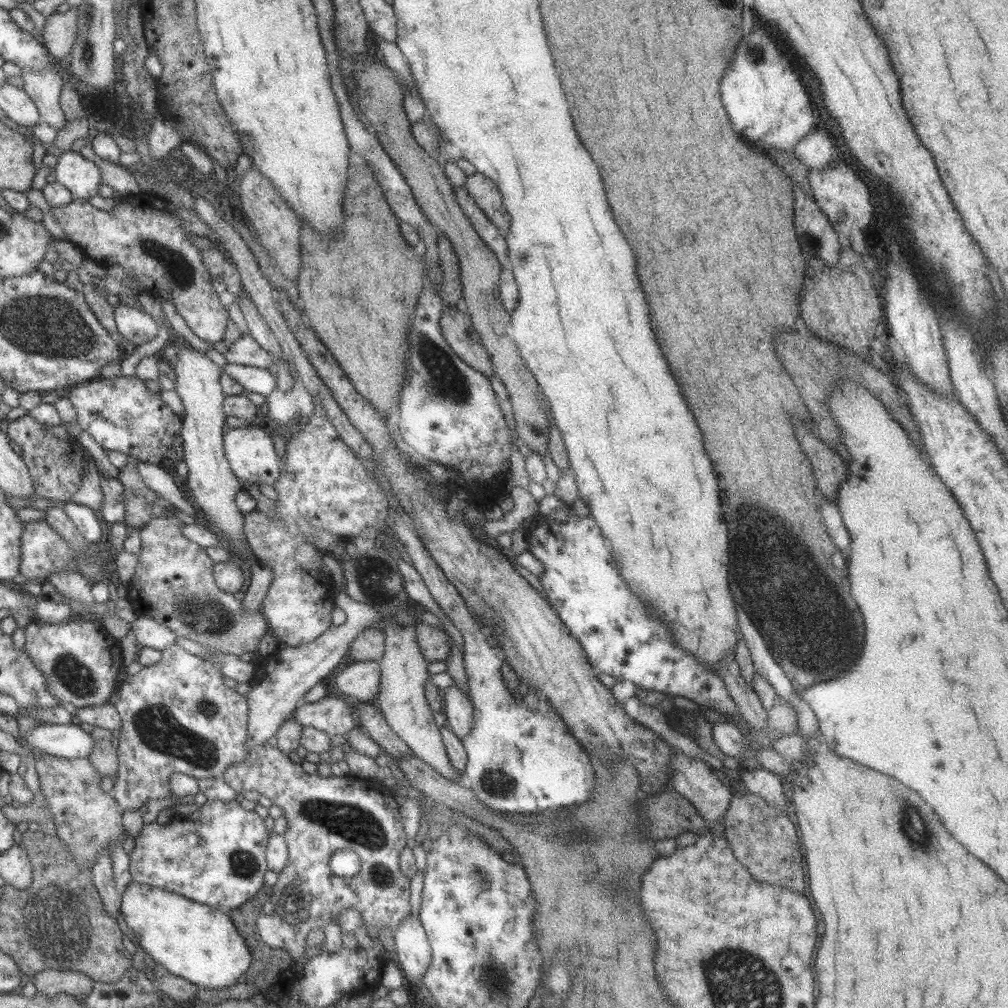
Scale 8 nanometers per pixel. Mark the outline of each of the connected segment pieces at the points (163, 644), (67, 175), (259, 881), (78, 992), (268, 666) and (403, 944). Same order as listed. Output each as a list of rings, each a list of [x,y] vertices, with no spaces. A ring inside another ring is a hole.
[[[140,615],[131,623],[132,632],[136,635],[139,647],[148,646],[164,650],[175,643],[177,634],[169,626],[159,623],[155,618]]]
[[[75,151],[58,153],[54,174],[56,181],[70,190],[74,199],[97,195],[102,182],[98,166]]]
[[[240,798],[230,802],[208,799],[198,811],[184,814],[170,824],[144,823],[135,838],[135,849],[129,856],[132,880],[182,895],[223,912],[234,910],[256,896],[264,884],[267,871],[265,854],[271,834],[266,829],[264,819],[256,811],[240,807]]]
[[[42,970],[31,980],[39,994],[52,999],[58,995],[68,994],[82,1002],[94,988],[94,980],[90,979],[88,975],[70,970]]]
[[[345,591],[338,592],[335,607],[346,613],[344,624],[330,625],[314,642],[300,646],[280,646],[278,655],[270,658],[256,675],[253,689],[245,695],[249,702],[246,751],[250,752],[255,746],[274,741],[280,725],[293,716],[293,712],[303,702],[305,694],[340,664],[354,639],[367,628],[380,628],[385,620],[380,610],[372,608],[370,604],[356,602]]]
[[[408,915],[394,934],[396,954],[393,955],[410,984],[418,984],[432,961],[431,945],[419,917]]]

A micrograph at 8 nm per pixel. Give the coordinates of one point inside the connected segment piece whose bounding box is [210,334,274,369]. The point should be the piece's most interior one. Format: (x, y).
(246, 350)

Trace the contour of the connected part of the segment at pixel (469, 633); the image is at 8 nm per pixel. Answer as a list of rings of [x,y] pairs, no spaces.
[[[397,513],[392,530],[407,549],[413,560],[412,566],[420,573],[432,598],[460,630],[465,642],[465,671],[475,710],[474,727],[463,740],[468,757],[463,774],[469,789],[494,811],[524,815],[550,808],[578,806],[590,800],[597,782],[587,750],[570,733],[554,706],[548,704],[548,712],[542,714],[538,709],[528,709],[523,701],[518,703],[510,695],[500,673],[504,657],[498,648],[490,646],[464,599],[424,546],[410,516]]]

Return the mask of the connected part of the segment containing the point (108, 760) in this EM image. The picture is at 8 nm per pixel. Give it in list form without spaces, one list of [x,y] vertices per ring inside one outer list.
[[[100,727],[92,728],[90,732],[94,748],[87,756],[102,776],[110,777],[113,782],[117,779],[119,760],[116,744],[112,744],[112,731]]]

